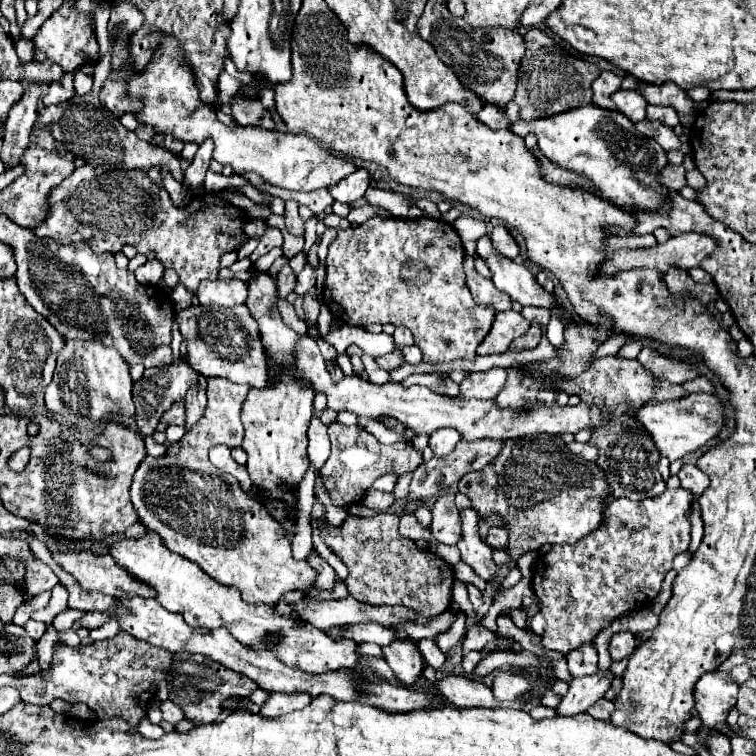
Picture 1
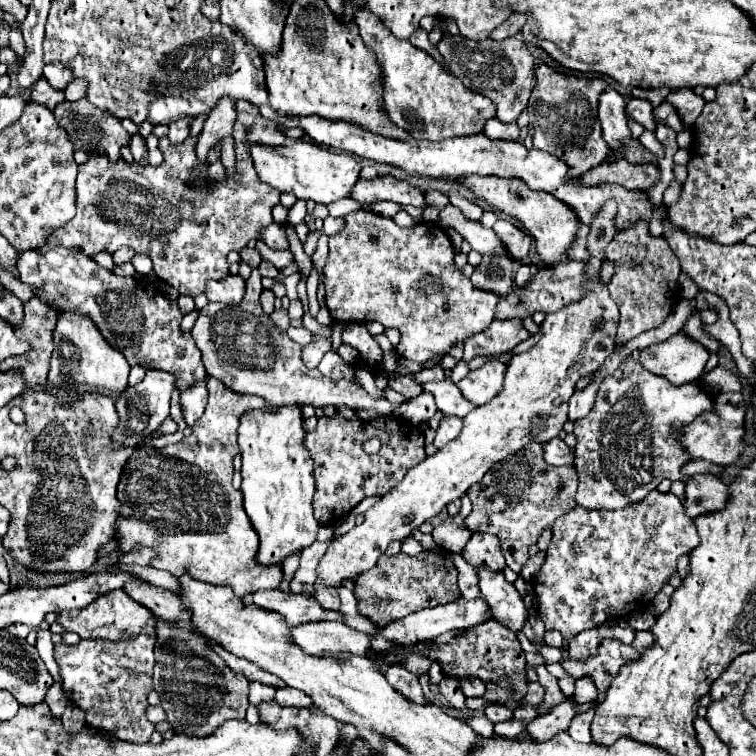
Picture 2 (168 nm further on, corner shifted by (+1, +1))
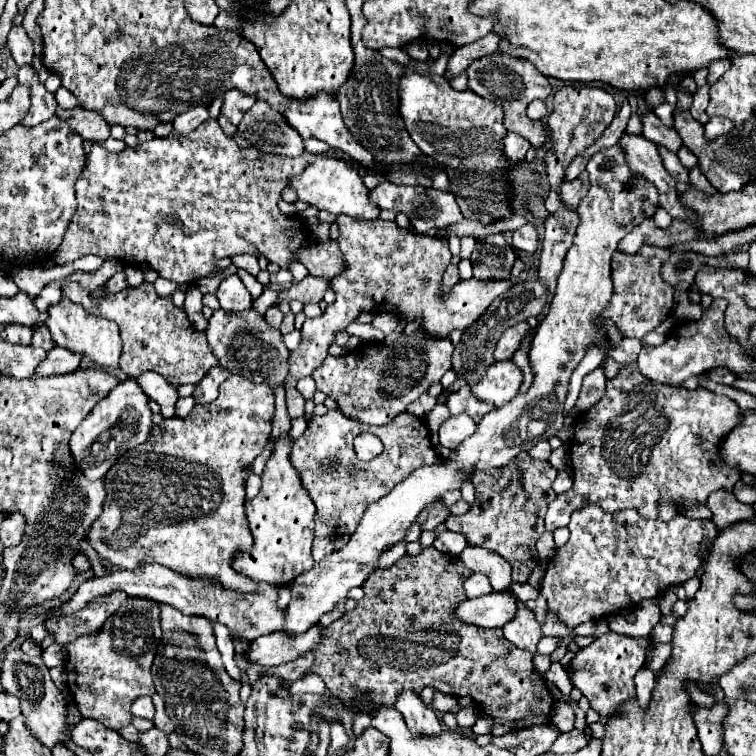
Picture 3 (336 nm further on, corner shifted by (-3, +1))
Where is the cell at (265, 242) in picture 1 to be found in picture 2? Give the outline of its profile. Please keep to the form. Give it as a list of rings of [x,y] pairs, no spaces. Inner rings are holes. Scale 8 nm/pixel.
[[[242,248],[240,250],[240,256],[244,262],[248,262],[252,268],[256,268],[260,262],[262,262],[262,256],[258,252],[258,248]]]

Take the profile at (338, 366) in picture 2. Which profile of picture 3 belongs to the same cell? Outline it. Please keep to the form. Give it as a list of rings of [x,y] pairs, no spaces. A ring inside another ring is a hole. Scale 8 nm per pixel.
[[[422,328],[414,330],[410,336],[400,336],[388,344],[374,342],[374,344],[360,344],[356,350],[346,352],[344,356],[328,356],[320,368],[312,372],[312,378],[316,382],[316,388],[336,400],[338,410],[364,424],[374,424],[374,426],[384,426],[388,424],[394,416],[406,412],[406,406],[414,400],[418,400],[434,382],[440,382],[444,372],[450,370],[450,356],[452,356],[452,342],[450,338],[434,338],[430,334],[424,334]]]

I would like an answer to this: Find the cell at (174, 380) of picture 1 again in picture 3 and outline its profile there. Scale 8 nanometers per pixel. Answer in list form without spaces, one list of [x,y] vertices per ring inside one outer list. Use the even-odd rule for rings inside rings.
[[[124,380],[80,422],[68,446],[74,458],[74,466],[84,476],[90,480],[100,480],[120,454],[148,440],[148,430],[152,428],[152,410],[148,408],[148,400],[150,398],[142,392],[136,380]]]

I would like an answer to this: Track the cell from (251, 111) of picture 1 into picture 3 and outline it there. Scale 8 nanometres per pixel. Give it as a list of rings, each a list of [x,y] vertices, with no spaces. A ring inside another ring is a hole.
[[[258,100],[246,114],[234,134],[238,146],[256,146],[268,154],[300,156],[304,152],[304,142],[288,126],[286,118],[272,110],[264,100]]]

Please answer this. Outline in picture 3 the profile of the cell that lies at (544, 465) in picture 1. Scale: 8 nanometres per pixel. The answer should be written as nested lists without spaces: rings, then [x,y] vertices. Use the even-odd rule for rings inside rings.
[[[518,454],[500,470],[476,470],[470,478],[476,490],[472,508],[462,516],[448,516],[444,526],[450,532],[464,534],[470,546],[500,554],[512,566],[512,582],[524,584],[536,568],[536,564],[528,564],[528,558],[536,558],[536,540],[542,534],[548,504],[556,498],[552,490],[556,474],[558,470],[550,462],[536,462],[528,454]]]

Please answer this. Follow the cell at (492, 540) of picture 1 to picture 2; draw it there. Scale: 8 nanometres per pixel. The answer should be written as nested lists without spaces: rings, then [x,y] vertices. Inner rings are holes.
[[[474,532],[470,542],[464,546],[462,556],[472,566],[488,566],[490,570],[502,570],[506,566],[500,540],[486,532]]]

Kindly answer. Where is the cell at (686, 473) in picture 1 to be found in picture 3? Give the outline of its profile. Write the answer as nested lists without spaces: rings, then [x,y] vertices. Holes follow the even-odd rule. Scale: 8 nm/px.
[[[716,490],[716,494],[712,494],[712,498],[708,498],[706,506],[712,510],[716,526],[726,528],[732,526],[736,522],[746,522],[754,518],[754,508],[750,504],[742,504],[734,498],[732,492],[726,490]]]

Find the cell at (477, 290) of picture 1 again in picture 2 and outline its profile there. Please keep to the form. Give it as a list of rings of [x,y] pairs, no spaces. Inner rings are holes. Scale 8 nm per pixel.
[[[482,256],[482,262],[476,266],[470,276],[474,288],[496,292],[498,296],[508,296],[512,292],[512,260],[510,258],[492,258]]]

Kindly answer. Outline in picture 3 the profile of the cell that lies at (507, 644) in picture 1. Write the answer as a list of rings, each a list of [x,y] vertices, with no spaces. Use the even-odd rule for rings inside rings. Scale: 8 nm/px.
[[[434,546],[424,548],[418,556],[402,556],[392,568],[374,570],[374,574],[370,574],[362,586],[366,596],[358,600],[356,608],[326,626],[322,632],[322,642],[314,650],[288,664],[276,666],[276,674],[288,678],[292,684],[296,678],[302,678],[308,670],[312,670],[322,676],[332,696],[340,698],[348,710],[356,708],[364,712],[368,706],[394,706],[402,690],[420,694],[426,686],[430,686],[436,692],[450,694],[454,698],[470,696],[482,706],[482,714],[486,718],[492,718],[494,724],[506,726],[510,730],[550,724],[556,700],[550,694],[542,674],[534,668],[532,654],[512,646],[512,642],[504,638],[502,630],[478,628],[454,618],[454,610],[466,600],[462,584],[470,574],[472,570],[468,570],[460,558],[448,558]]]

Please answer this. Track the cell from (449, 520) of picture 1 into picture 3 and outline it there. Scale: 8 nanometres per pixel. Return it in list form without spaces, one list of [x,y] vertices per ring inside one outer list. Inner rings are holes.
[[[442,530],[434,544],[432,544],[436,550],[440,550],[442,554],[448,554],[448,556],[460,556],[462,550],[468,546],[464,542],[464,536],[462,534],[456,534],[456,532],[448,532],[448,530]]]

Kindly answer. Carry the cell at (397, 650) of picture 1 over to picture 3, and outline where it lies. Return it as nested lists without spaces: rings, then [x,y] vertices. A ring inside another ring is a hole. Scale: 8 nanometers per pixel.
[[[404,692],[400,694],[394,706],[406,720],[406,726],[412,730],[414,736],[438,736],[442,726],[430,706],[424,706],[418,694]]]

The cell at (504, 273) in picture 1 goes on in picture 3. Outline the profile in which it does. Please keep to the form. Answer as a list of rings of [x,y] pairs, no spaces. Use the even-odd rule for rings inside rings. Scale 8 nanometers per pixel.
[[[382,182],[370,192],[370,200],[378,204],[380,208],[404,212],[410,218],[410,224],[414,226],[418,234],[432,234],[434,228],[444,228],[448,224],[456,224],[458,220],[462,220],[458,204],[448,190],[422,188],[422,186],[398,186],[392,182]]]

